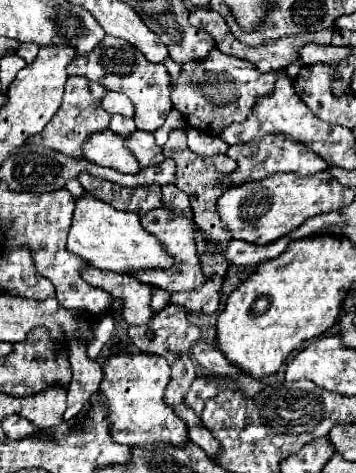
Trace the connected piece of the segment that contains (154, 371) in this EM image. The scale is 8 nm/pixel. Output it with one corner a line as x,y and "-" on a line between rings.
120,353
106,359
102,365
102,403
108,411
108,425
112,429
112,439
126,445
152,445
168,441
172,445
188,443
188,427
184,421
168,409
162,401
164,389
170,381
170,365
164,357
146,353

